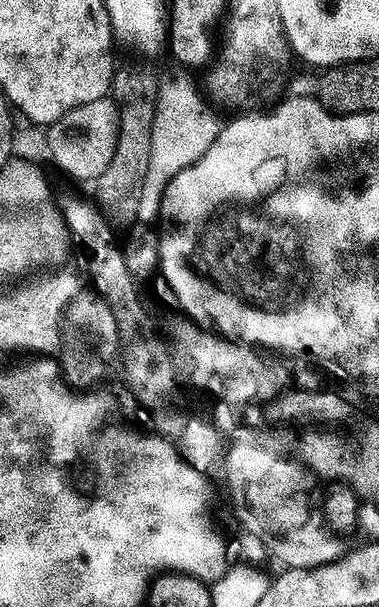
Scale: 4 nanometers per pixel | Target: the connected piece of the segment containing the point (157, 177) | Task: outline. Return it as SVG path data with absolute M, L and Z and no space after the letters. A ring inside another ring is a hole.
M172 66L165 72L165 77L157 80L157 105L149 134L151 136L150 158L147 162L147 176L143 178L143 195L139 197L138 221L156 221L161 214L161 199L165 193L167 182L179 174L179 170L187 170L215 142L221 133L222 121L217 121L218 113L210 108L206 97L193 85L186 69Z

